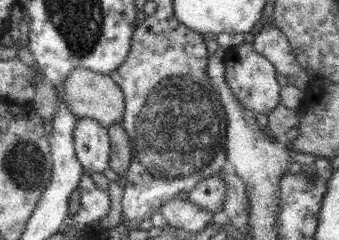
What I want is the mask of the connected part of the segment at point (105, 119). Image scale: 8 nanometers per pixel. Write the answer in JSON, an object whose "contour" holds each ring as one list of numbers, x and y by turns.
{"contour":[[85,68,73,70,62,83,62,99,64,99,67,108,69,108,76,117,94,119,96,122,102,124,103,127,108,128,111,124,115,122,121,123,122,121,122,115,125,109,124,93,109,75,98,74]]}

